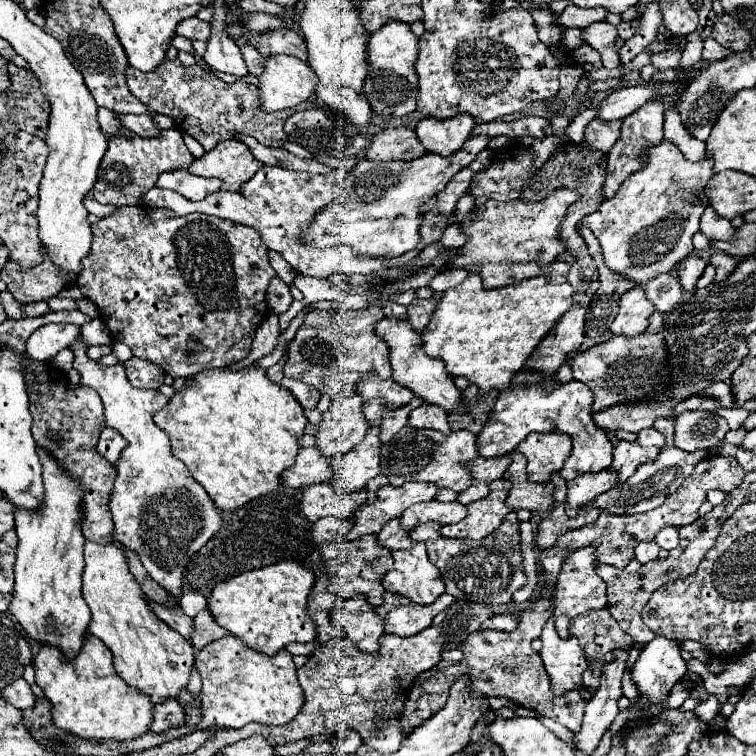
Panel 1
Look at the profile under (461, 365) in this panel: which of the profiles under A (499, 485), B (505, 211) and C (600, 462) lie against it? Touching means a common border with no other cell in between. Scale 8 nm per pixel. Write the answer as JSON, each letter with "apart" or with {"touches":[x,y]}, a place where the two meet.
{"A":"apart","B":{"touches":[511,282]},"C":{"touches":[510,382]}}

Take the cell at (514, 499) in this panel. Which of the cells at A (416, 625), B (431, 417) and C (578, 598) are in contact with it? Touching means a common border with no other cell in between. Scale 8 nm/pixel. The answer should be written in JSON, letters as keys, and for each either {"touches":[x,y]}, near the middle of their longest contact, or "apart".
{"A":"apart","B":"apart","C":"apart"}

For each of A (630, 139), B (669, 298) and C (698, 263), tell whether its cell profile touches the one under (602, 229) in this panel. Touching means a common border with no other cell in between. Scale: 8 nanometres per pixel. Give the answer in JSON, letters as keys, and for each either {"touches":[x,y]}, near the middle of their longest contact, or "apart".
{"A":{"touches":[637,169]},"B":{"touches":[655,277]},"C":{"touches":[683,257]}}

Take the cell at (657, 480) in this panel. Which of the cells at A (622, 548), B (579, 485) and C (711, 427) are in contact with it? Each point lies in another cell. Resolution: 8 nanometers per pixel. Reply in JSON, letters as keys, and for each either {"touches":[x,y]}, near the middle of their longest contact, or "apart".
{"A":{"touches":[664,500]},"B":{"touches":[602,494]},"C":{"touches":[689,451]}}

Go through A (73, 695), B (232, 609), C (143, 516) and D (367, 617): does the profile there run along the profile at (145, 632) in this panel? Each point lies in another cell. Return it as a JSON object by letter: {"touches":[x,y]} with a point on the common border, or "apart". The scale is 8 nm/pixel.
{"A":{"touches":[116,670]},"B":"apart","C":{"touches":[117,542]},"D":"apart"}

